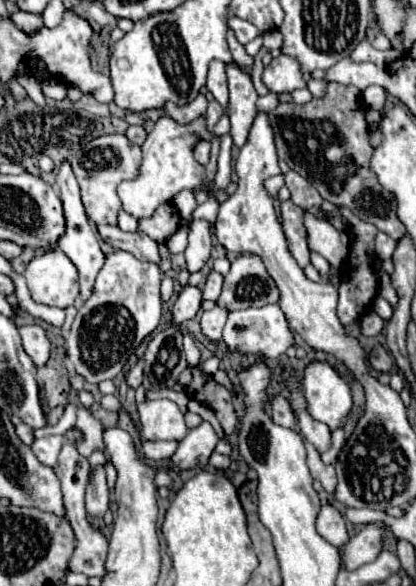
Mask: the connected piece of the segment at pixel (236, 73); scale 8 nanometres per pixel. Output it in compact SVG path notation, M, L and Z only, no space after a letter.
M227 64L227 78L229 78L229 108L227 116L231 120L231 138L237 148L243 148L249 136L249 130L253 126L253 120L257 116L255 102L257 102L257 90L251 82L251 76L243 72L237 64Z

